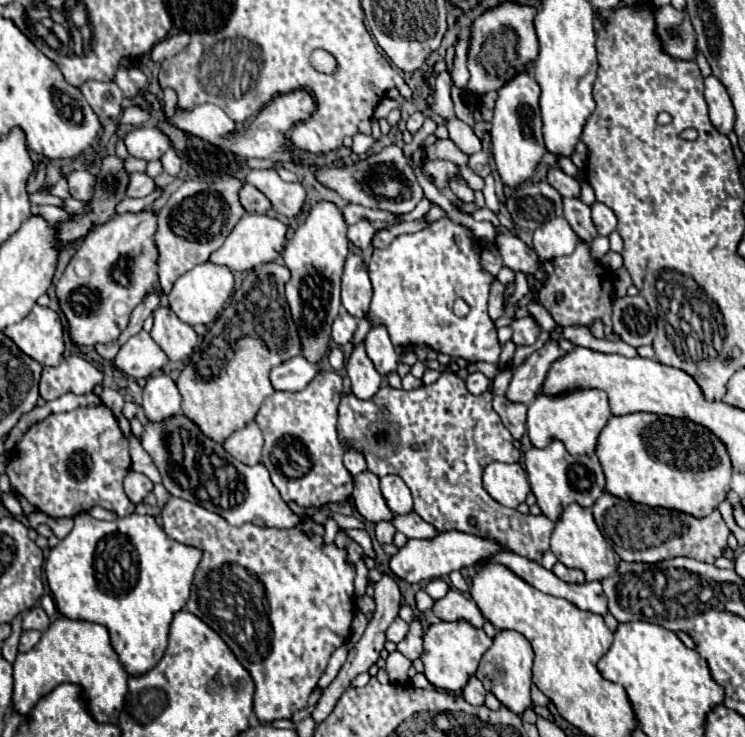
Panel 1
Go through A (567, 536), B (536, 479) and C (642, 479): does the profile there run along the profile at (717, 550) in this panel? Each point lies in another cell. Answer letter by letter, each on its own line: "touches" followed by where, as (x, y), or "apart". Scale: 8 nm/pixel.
A: touches (604, 536)
B: touches (598, 498)
C: touches (659, 506)

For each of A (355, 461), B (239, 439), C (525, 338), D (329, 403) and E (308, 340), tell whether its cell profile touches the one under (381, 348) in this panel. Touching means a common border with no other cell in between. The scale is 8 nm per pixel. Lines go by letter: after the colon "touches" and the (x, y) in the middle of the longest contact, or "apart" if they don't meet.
A: apart
B: apart
C: apart
D: apart
E: apart

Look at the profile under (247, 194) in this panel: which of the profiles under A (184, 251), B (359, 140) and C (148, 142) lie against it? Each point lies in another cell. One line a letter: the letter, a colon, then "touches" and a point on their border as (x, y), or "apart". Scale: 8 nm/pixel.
A: touches (240, 200)
B: apart
C: apart

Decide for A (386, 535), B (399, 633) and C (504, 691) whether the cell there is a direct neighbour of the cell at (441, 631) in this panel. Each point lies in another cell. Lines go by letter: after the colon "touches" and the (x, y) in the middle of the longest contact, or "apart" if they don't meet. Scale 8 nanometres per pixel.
A: apart
B: apart
C: touches (482, 656)

